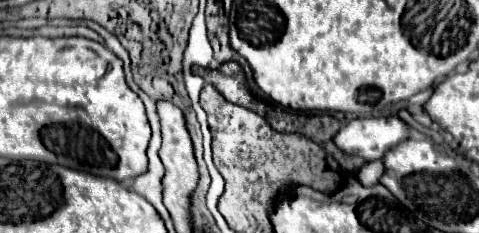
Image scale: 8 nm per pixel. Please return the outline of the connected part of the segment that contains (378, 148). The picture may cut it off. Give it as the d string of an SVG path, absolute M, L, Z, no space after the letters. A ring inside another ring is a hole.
M396 115L390 117L366 117L354 119L344 129L334 135L334 143L340 151L348 155L358 155L366 161L382 159L384 153L406 139L410 127L398 119Z

